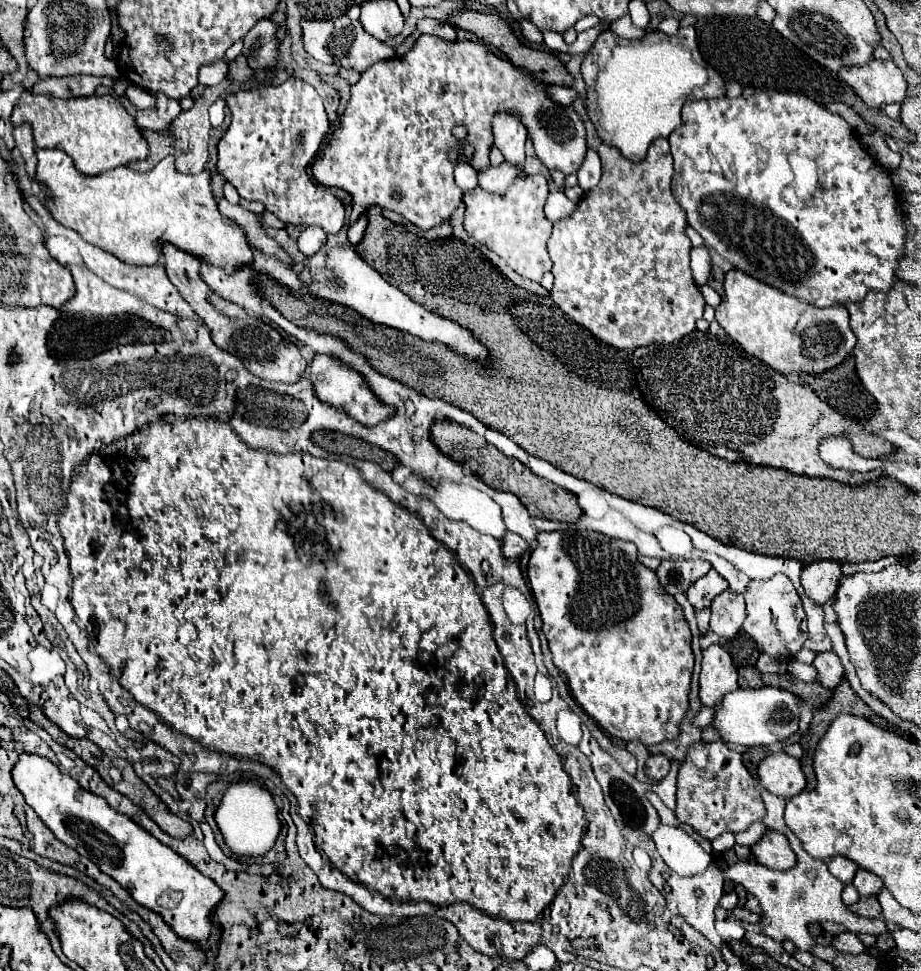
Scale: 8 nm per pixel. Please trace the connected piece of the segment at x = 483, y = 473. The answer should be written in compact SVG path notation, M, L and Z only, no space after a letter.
M441 420L435 422L431 426L431 438L437 444L437 448L447 454L449 458L453 458L459 464L469 464L471 470L491 488L503 490L503 492L513 492L523 506L529 510L531 516L537 518L547 518L547 520L559 520L559 522L567 522L567 524L575 524L581 518L581 508L577 504L575 494L559 488L557 484L533 474L525 464L517 462L515 458L505 456L503 452L499 452L495 446L491 446L489 442L485 442L479 434L475 434L473 430L469 430L467 426L461 426L457 422L451 420Z

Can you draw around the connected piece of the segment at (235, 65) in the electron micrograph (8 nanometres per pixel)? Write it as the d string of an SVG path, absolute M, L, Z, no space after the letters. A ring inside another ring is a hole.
M237 56L233 62L229 62L229 74L227 74L227 78L231 82L245 82L251 76L253 76L253 72L249 70L247 60L243 56Z

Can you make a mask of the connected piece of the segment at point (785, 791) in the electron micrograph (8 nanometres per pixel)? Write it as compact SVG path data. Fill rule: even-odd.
M777 752L767 756L759 764L759 782L765 790L775 796L783 796L785 800L797 796L805 790L805 774L801 770L801 762L785 752Z

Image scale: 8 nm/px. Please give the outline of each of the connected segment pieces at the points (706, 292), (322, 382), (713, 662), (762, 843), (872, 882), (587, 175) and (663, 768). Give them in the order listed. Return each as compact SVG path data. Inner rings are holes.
M703 284L703 286L699 286L699 290L701 290L701 294L703 294L703 298L705 298L705 302L709 304L709 306L717 306L719 302L721 302L721 296L709 286L709 284Z
M317 354L315 360L309 364L309 376L313 380L317 396L323 402L329 402L333 406L347 410L347 414L351 414L355 420L359 420L365 426L375 426L377 422L381 422L381 420L385 420L387 416L393 414L393 410L389 406L383 406L383 404L377 402L377 398L373 396L373 392L367 386L367 382L355 370L343 366L339 360L335 360L331 356Z
M719 644L709 646L703 652L703 666L699 676L699 698L703 706L717 706L725 694L737 690L737 678L737 668L733 666L729 652Z
M767 830L767 834L751 848L751 852L759 864L773 870L789 870L797 864L797 856L793 854L789 840L775 830Z
M857 870L855 878L853 878L853 884L855 888L859 890L861 896L871 896L871 894L879 894L879 890L883 888L883 882L881 878L877 878L875 874L867 872L867 870Z
M589 148L587 156L585 156L585 162L583 162L581 170L579 170L579 186L591 190L593 186L597 186L599 178L601 178L601 160L599 160L599 154L593 148Z
M651 754L645 764L645 772L653 780L663 780L667 776L669 768L671 768L671 762L663 754Z

